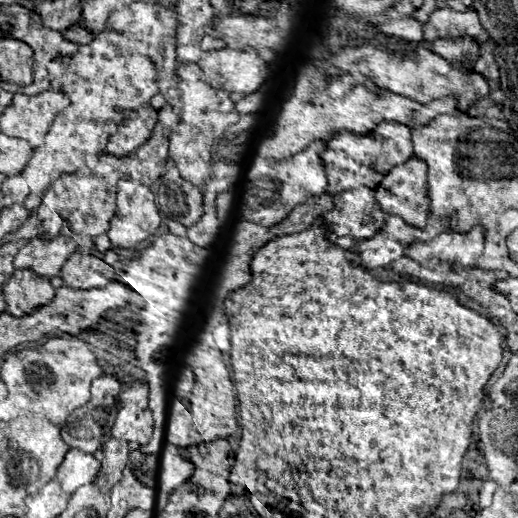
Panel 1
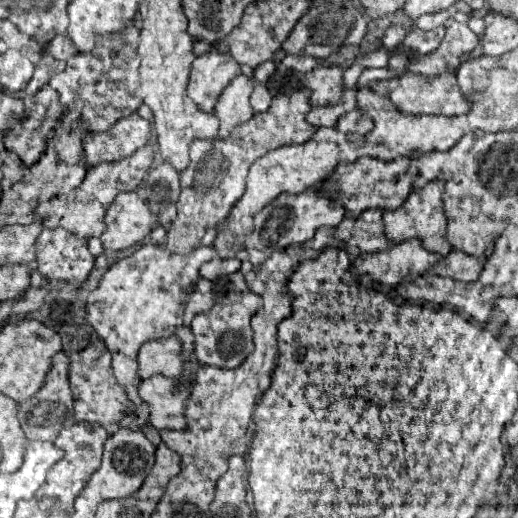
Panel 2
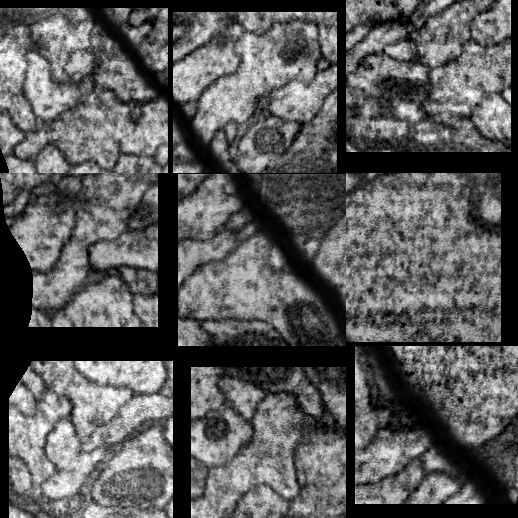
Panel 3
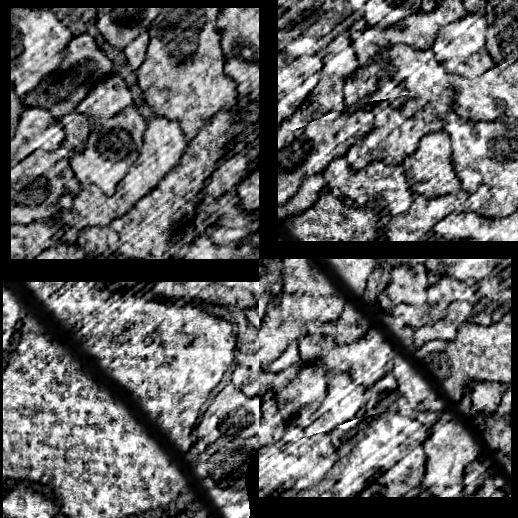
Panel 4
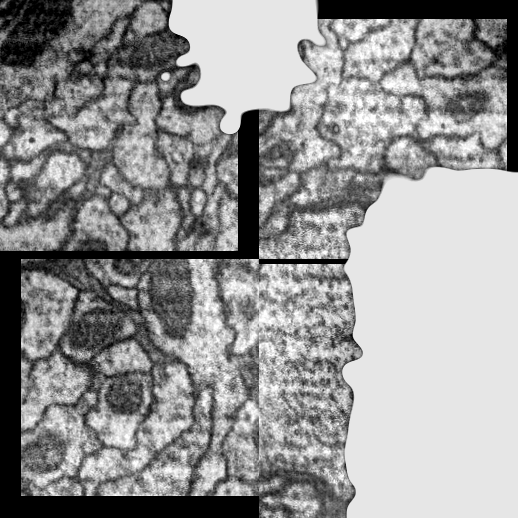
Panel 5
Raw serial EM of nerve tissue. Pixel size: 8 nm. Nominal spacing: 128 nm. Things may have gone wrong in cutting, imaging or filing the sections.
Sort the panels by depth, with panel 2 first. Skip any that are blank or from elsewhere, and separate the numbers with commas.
2, 1, 4, 5, 3

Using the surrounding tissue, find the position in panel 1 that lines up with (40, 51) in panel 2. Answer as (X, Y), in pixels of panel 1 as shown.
(41, 42)

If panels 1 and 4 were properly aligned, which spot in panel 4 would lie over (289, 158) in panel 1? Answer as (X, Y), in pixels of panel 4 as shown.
(312, 136)

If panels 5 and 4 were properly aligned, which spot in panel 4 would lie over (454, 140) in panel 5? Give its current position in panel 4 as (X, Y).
(495, 132)

